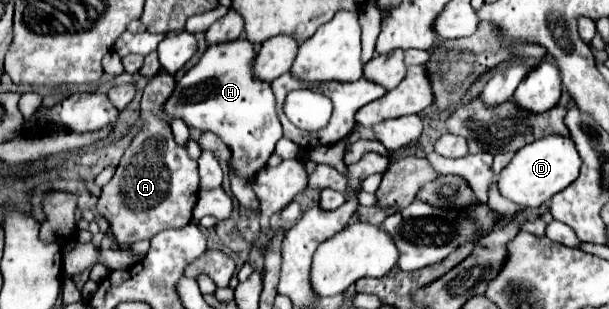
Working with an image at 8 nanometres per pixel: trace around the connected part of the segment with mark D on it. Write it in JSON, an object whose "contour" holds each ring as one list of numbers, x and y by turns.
{"contour":[[546,135,534,143,524,145,498,177,498,189,510,201,522,207,538,207,552,199,558,191,566,189,580,175,582,159,568,135]]}

